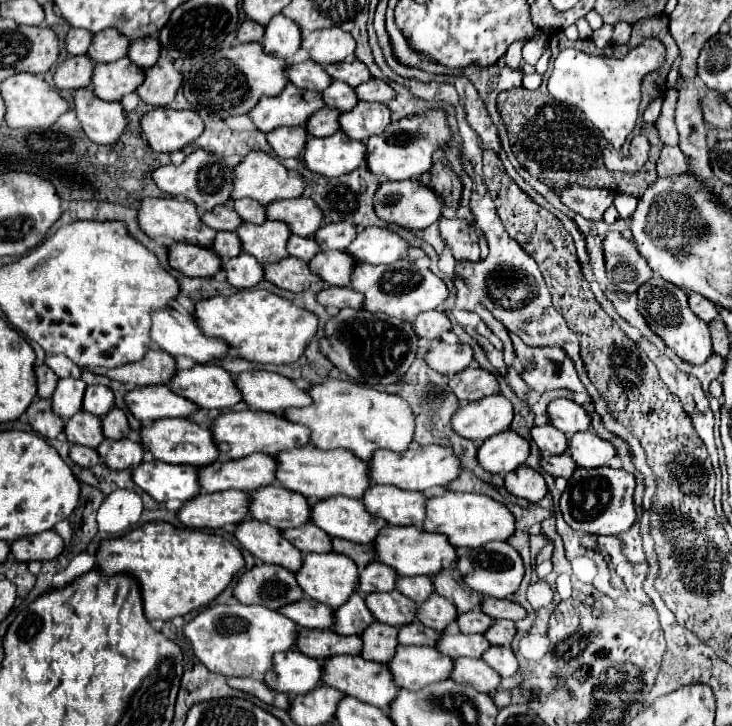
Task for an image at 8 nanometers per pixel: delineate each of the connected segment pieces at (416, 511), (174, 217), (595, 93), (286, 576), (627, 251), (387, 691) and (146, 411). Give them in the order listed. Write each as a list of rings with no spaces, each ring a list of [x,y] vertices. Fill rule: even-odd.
[[[370,485],[368,493],[364,493],[362,503],[368,511],[372,511],[372,517],[380,517],[392,525],[416,525],[420,527],[420,523],[424,521],[424,503],[426,503],[426,495],[418,493],[418,491],[400,491],[392,485]]]
[[[158,197],[158,199],[142,199],[140,207],[138,207],[138,223],[140,223],[140,229],[154,241],[160,241],[162,243],[170,243],[170,241],[186,241],[186,243],[192,243],[192,245],[200,245],[200,247],[210,247],[212,241],[214,241],[214,235],[216,231],[206,227],[196,211],[196,205],[192,201],[182,201],[178,197],[172,197],[172,199],[164,199],[164,197]]]
[[[648,39],[632,49],[624,59],[594,57],[576,49],[562,49],[554,61],[548,79],[548,91],[554,99],[580,107],[594,127],[604,135],[612,147],[620,150],[632,133],[639,113],[641,83],[646,73],[664,63],[666,49],[658,39]]]
[[[254,565],[240,575],[234,597],[244,605],[264,605],[268,609],[280,609],[304,597],[294,573],[278,565]]]
[[[618,231],[608,233],[604,239],[604,261],[608,281],[624,293],[636,293],[636,289],[652,277],[652,269],[632,239],[624,239]]]
[[[334,655],[334,657],[328,657],[322,665],[322,683],[342,691],[344,695],[356,697],[356,699],[360,699],[364,703],[370,703],[374,707],[380,707],[380,709],[388,709],[390,701],[398,693],[398,685],[394,683],[388,667],[380,665],[376,661],[366,661],[360,655]]]
[[[168,385],[128,389],[124,403],[142,425],[148,425],[162,417],[186,417],[198,409],[188,399],[172,393]]]

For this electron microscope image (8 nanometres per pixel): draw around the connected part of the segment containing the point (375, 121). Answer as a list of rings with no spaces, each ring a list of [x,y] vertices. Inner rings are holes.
[[[358,101],[358,105],[342,113],[340,119],[340,131],[344,131],[350,139],[366,141],[372,135],[380,135],[388,123],[390,123],[390,109],[384,103],[366,103]]]

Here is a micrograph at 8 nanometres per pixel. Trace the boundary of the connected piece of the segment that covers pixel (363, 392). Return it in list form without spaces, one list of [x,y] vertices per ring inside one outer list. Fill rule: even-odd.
[[[324,379],[322,383],[310,385],[310,389],[306,389],[306,393],[312,397],[312,405],[302,407],[302,409],[286,409],[282,413],[282,417],[292,423],[306,425],[310,429],[310,443],[316,449],[324,449],[324,451],[326,449],[348,449],[358,459],[368,461],[372,457],[374,449],[390,449],[390,451],[400,453],[400,451],[406,451],[408,445],[412,443],[414,415],[412,415],[408,403],[404,403],[404,399],[400,399],[398,395],[382,393],[382,391],[368,389],[368,387],[356,385],[352,381],[342,381],[342,379]]]

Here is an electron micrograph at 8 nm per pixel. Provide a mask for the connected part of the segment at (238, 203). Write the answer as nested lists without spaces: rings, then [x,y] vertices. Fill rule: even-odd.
[[[236,199],[234,201],[234,209],[236,213],[240,215],[242,221],[248,221],[248,223],[264,223],[266,217],[264,217],[264,207],[260,203],[256,203],[254,199]]]

